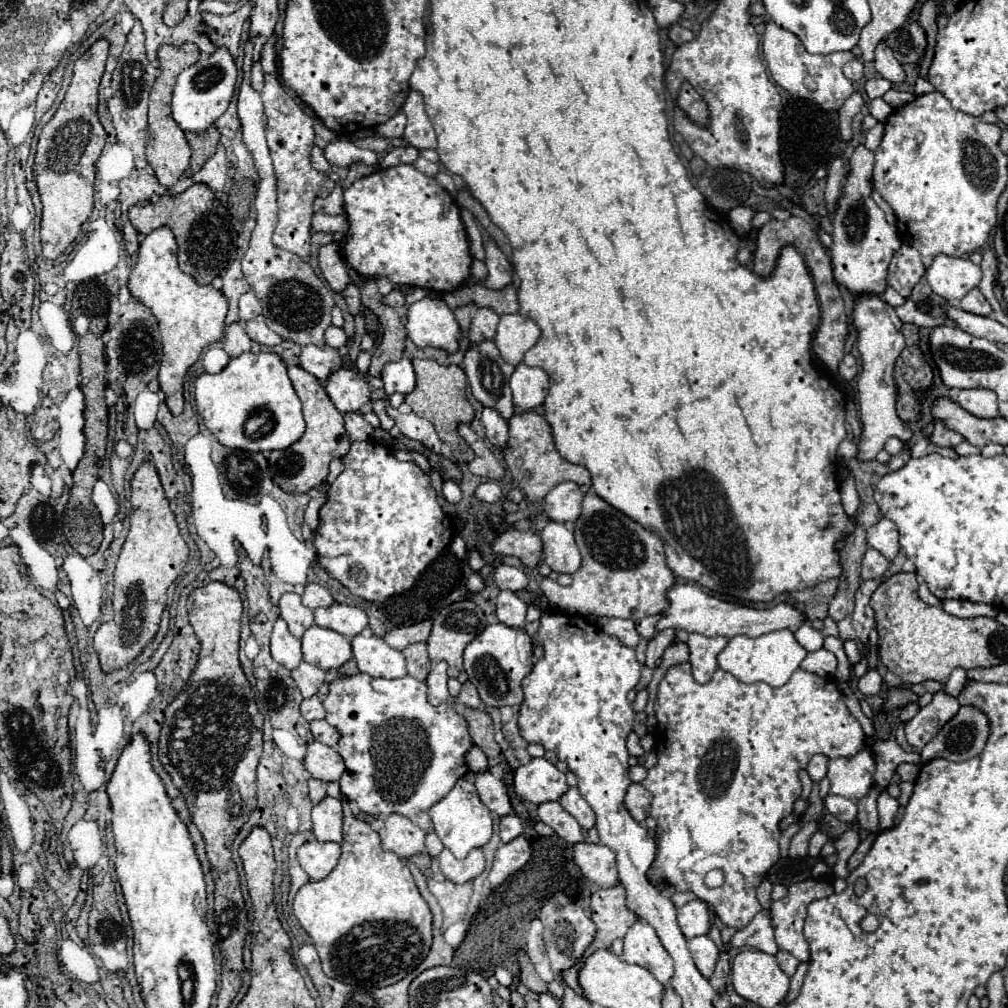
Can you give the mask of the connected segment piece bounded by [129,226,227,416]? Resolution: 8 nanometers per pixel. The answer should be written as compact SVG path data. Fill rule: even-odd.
M161 226L143 238L139 246L137 266L129 278L129 290L147 308L151 308L159 322L159 332L163 340L159 386L165 392L165 402L169 410L177 416L183 410L183 380L187 370L199 360L205 346L223 338L227 298L211 284L201 286L193 276L181 272L177 264L175 236L167 226Z

